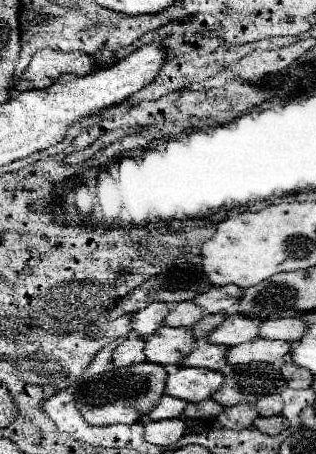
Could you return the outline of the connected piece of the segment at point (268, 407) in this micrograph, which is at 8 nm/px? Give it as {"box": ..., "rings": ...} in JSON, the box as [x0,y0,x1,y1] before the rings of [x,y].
{"box":[256,395,282,417],"rings":[[[266,395],[266,397],[262,397],[258,403],[256,403],[256,409],[258,409],[258,413],[262,415],[262,417],[272,417],[272,415],[280,415],[280,411],[282,411],[282,397],[280,395]]]}

